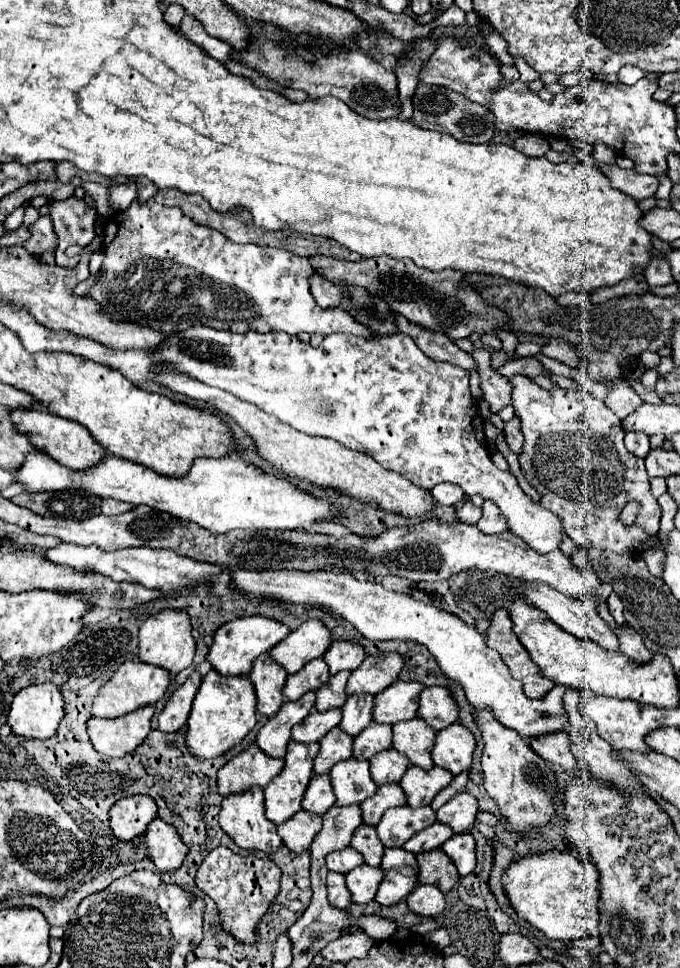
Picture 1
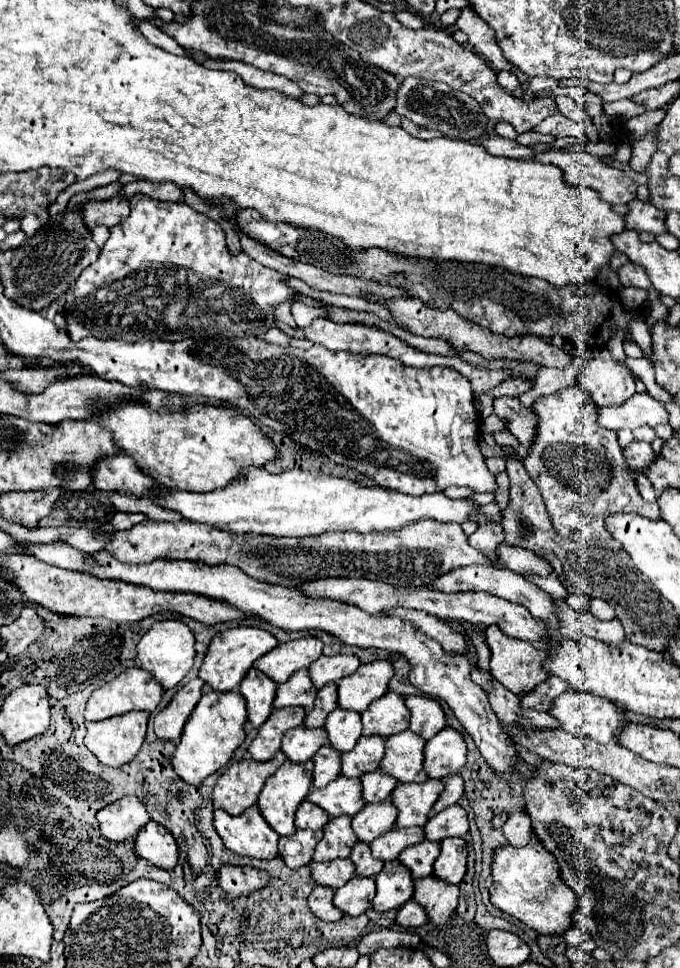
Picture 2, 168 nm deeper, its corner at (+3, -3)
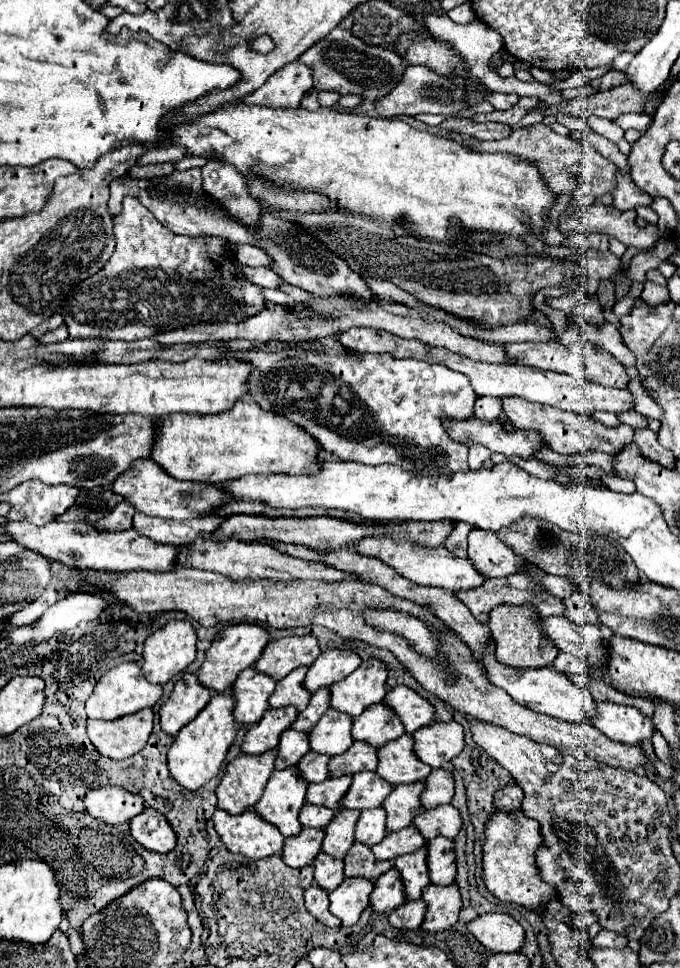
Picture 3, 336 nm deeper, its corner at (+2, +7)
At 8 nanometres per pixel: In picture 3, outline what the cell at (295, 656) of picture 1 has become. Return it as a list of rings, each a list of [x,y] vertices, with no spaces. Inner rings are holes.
[[[314,634],[286,636],[270,640],[260,660],[254,664],[258,672],[272,676],[276,682],[288,676],[298,666],[310,666],[320,654],[320,646]]]

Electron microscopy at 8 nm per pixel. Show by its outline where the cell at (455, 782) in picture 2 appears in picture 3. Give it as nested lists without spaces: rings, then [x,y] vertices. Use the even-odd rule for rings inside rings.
[[[432,770],[426,778],[426,790],[420,800],[426,808],[436,808],[440,804],[450,804],[454,796],[454,778],[450,770]]]

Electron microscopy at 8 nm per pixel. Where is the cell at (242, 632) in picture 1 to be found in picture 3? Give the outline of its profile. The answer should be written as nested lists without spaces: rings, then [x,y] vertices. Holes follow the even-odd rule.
[[[242,622],[242,624],[230,624],[226,626],[218,636],[216,640],[212,640],[212,646],[206,650],[206,658],[204,658],[204,664],[200,668],[200,674],[198,674],[198,680],[210,688],[210,690],[216,690],[216,692],[226,692],[232,688],[234,680],[238,678],[238,674],[250,666],[254,666],[254,662],[260,658],[264,646],[268,644],[268,630],[264,626],[258,626],[258,624],[248,624],[248,622]]]

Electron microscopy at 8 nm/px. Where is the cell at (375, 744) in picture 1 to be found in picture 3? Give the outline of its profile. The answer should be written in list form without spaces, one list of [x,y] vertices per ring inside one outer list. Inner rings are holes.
[[[354,742],[350,750],[330,758],[328,770],[332,776],[344,776],[362,770],[376,770],[376,764],[378,764],[378,748],[366,742]]]

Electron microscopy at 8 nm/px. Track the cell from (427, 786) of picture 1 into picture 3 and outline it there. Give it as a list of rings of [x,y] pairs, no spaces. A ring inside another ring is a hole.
[[[414,782],[414,784],[400,784],[396,786],[390,796],[384,800],[384,810],[388,812],[388,822],[386,828],[392,830],[402,830],[412,824],[414,816],[418,816],[424,806],[420,802],[420,794],[424,792],[424,782]]]

